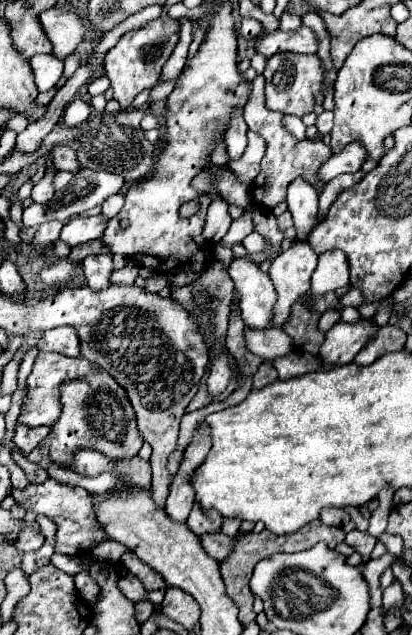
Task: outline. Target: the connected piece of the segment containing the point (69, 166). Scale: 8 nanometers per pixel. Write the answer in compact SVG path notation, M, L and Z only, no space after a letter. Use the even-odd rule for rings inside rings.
M53 146L51 156L53 156L53 164L57 170L69 170L73 174L79 170L77 156L69 146Z

